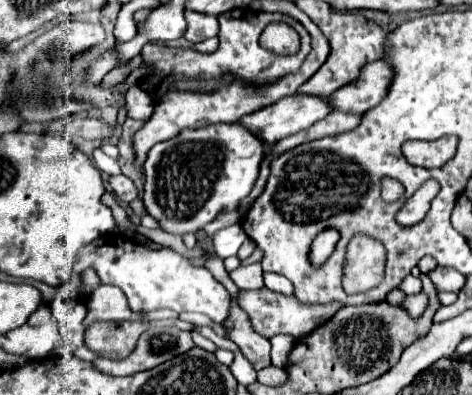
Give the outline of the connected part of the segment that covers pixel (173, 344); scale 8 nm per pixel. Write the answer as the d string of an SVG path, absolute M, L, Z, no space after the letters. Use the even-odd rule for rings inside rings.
M148 328L146 332L142 332L136 350L128 358L124 360L96 358L92 360L92 364L96 370L106 372L110 376L130 376L136 372L150 370L178 354L184 354L190 348L194 348L190 332L182 332L178 328L166 328L162 332L156 332Z

